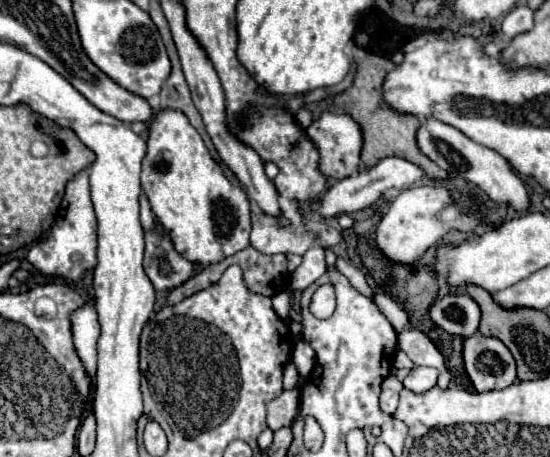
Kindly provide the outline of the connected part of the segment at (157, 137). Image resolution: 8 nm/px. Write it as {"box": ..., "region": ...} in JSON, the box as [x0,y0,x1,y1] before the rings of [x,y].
{"box":[142,111,250,267],"region":[[[158,111],[150,123],[148,153],[142,161],[142,189],[174,249],[188,261],[206,267],[250,245],[250,201],[246,191],[224,177],[198,131],[180,111]]]}

